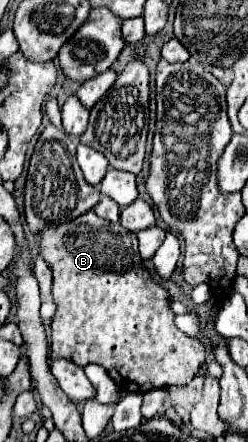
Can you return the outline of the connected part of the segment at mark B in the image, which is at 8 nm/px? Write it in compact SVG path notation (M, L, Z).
M86 211L84 215L80 215L74 221L62 223L58 227L44 227L44 231L40 231L40 255L46 259L46 263L50 265L52 273L54 273L54 283L52 283L52 297L56 303L56 315L52 319L52 343L50 343L50 355L52 359L70 359L76 365L84 367L90 363L102 365L108 375L114 379L114 383L128 393L148 393L152 389L162 389L162 387L172 387L172 385L186 385L194 379L194 375L198 373L198 369L204 365L206 361L206 349L200 341L190 339L188 335L184 335L182 331L178 331L178 327L174 325L174 313L170 309L170 293L162 287L162 283L156 283L152 279L152 275L148 273L146 267L142 267L142 259L138 253L138 239L136 233L126 231L120 223L108 223L106 219L98 217L94 211Z

